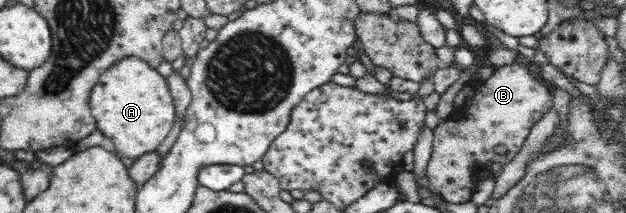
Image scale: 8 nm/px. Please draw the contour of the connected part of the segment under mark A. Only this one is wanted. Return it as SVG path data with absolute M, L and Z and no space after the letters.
M128 56L118 60L103 76L99 77L98 83L93 86L89 98L91 114L95 119L97 129L105 137L111 139L120 157L137 159L147 152L155 152L169 135L169 130L176 118L175 103L167 86L166 78L157 69L147 64L147 61L137 56Z

